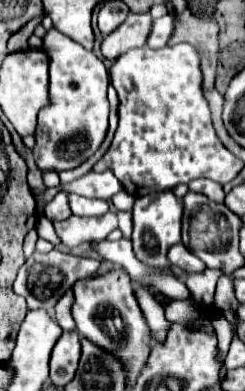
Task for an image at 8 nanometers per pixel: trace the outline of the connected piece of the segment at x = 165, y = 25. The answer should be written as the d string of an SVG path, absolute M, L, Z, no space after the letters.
M162 16L162 18L156 18L152 22L152 30L150 30L150 36L148 36L148 46L150 48L164 48L168 38L172 34L172 16Z

